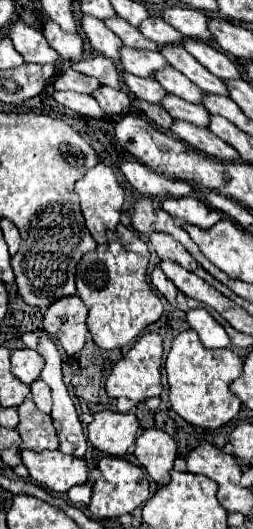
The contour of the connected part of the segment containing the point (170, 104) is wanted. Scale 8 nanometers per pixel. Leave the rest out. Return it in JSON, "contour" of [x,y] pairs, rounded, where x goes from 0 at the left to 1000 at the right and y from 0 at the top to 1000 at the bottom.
{"contour":[[[660,181],[636,200],[692,223],[692,227],[731,227],[731,231],[755,231],[787,242],[826,242],[826,212],[810,200],[794,197],[755,197],[755,193],[731,193],[700,181]]]}

